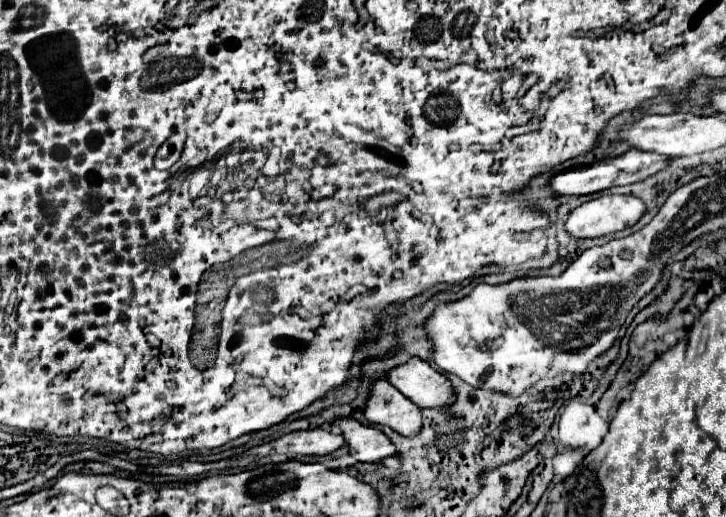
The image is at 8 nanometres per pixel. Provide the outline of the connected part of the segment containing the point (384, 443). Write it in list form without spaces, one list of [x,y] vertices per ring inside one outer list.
[[[339,416],[331,422],[331,426],[341,430],[349,454],[359,462],[381,462],[385,456],[393,456],[397,452],[381,430],[375,426],[363,426],[351,416]]]

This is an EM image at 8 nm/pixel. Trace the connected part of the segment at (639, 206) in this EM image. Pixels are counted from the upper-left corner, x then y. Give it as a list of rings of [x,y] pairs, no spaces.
[[[599,196],[569,212],[565,230],[573,238],[595,238],[633,226],[645,212],[645,204],[633,196]]]

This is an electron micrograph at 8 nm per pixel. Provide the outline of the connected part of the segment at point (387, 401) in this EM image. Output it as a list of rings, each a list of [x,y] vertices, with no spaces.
[[[375,380],[363,408],[371,424],[385,424],[403,436],[415,436],[421,430],[421,410],[405,398],[387,380]]]

